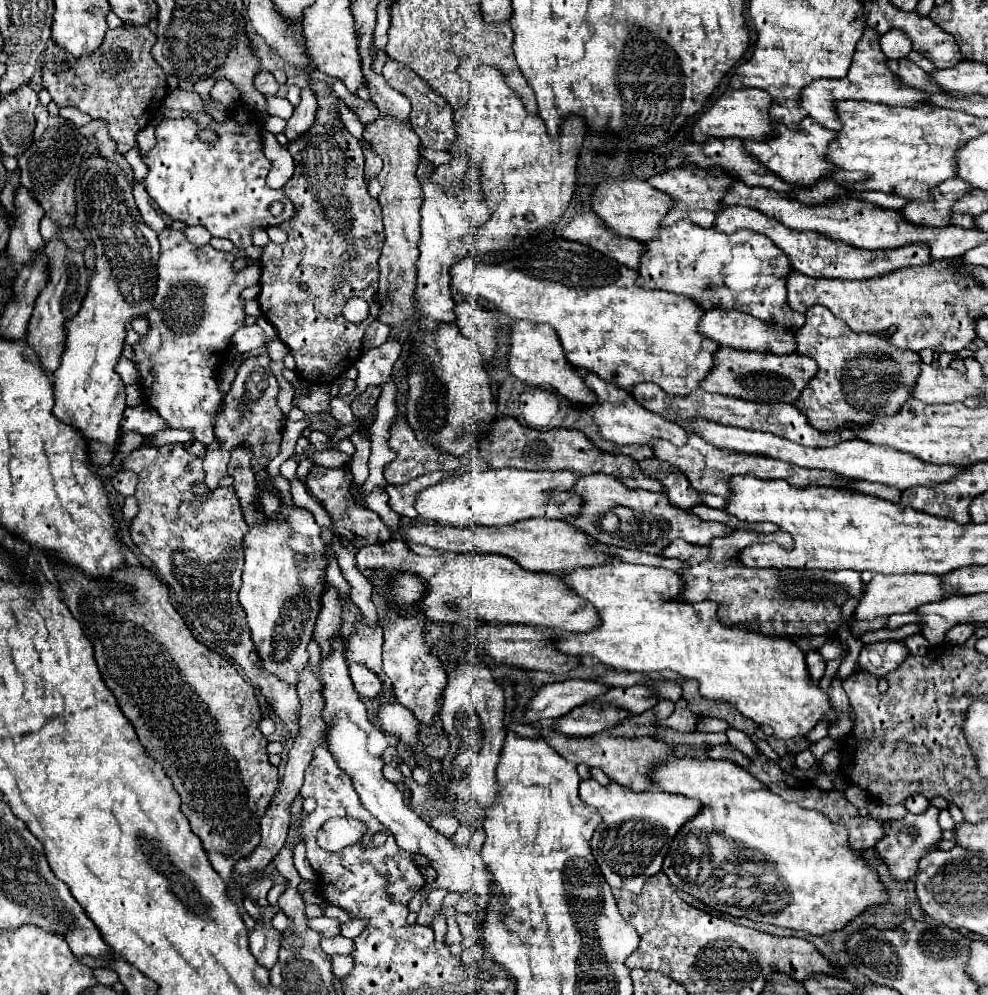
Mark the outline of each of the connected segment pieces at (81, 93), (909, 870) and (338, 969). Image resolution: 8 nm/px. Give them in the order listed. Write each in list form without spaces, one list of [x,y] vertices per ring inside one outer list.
[[[122,25],[118,29],[108,29],[104,43],[86,57],[70,57],[66,49],[52,43],[42,53],[42,85],[52,95],[58,107],[76,107],[90,117],[106,119],[108,131],[116,141],[118,151],[130,151],[136,143],[136,133],[142,131],[156,113],[156,93],[158,111],[166,95],[164,69],[154,61],[152,47],[156,35],[148,27]]]
[[[928,807],[926,813],[922,815],[912,815],[908,813],[904,819],[898,819],[892,823],[892,831],[878,841],[878,845],[874,847],[876,857],[888,867],[890,877],[896,881],[908,881],[918,867],[918,861],[932,849],[938,847],[938,841],[942,839],[942,829],[938,825],[938,809],[936,807]]]
[[[332,955],[332,967],[334,967],[334,976],[343,978],[350,973],[354,966],[354,961],[350,955]]]

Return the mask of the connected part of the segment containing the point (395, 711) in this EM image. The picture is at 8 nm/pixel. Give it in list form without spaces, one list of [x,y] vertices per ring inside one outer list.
[[[384,703],[380,713],[378,713],[380,727],[388,735],[396,735],[402,739],[406,745],[418,745],[418,719],[410,713],[410,709],[398,705],[398,703]]]

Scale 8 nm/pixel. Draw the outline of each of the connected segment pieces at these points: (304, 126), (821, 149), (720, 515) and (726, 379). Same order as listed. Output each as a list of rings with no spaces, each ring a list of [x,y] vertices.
[[[302,87],[302,101],[294,109],[294,115],[288,119],[288,125],[284,129],[284,135],[288,139],[298,139],[302,133],[306,133],[314,119],[316,119],[316,107],[318,103],[314,101],[314,93],[310,93],[310,87]]]
[[[806,117],[796,129],[788,129],[786,125],[774,125],[774,135],[770,135],[766,141],[744,141],[744,149],[752,157],[758,157],[758,161],[762,161],[766,169],[782,177],[786,183],[808,185],[818,181],[818,177],[828,177],[836,171],[834,165],[824,161],[826,145],[834,139],[834,135],[836,131],[828,131],[822,125],[810,121],[810,117]]]
[[[694,505],[694,509],[688,509],[688,511],[698,515],[704,521],[720,521],[724,525],[730,525],[732,529],[746,529],[746,527],[754,529],[756,527],[756,525],[748,525],[748,523],[742,523],[742,527],[738,527],[738,519],[734,519],[732,515],[728,515],[722,509],[712,509],[712,507],[706,507],[706,505]]]
[[[720,347],[714,353],[714,367],[704,377],[700,387],[708,393],[720,393],[760,403],[792,403],[798,399],[804,385],[814,377],[818,365],[804,355],[774,355],[758,351],[740,351],[732,347]]]

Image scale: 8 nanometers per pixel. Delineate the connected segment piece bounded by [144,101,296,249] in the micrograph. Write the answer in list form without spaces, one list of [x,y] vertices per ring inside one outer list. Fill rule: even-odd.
[[[240,101],[226,123],[212,123],[210,129],[218,133],[216,143],[200,141],[196,137],[198,125],[190,117],[164,119],[156,127],[156,145],[144,159],[148,165],[144,185],[148,195],[174,221],[202,225],[212,237],[230,239],[238,249],[246,249],[252,245],[250,231],[254,227],[280,225],[294,217],[296,209],[286,193],[274,191],[266,185],[270,161],[262,153],[260,133],[264,123],[258,123],[252,109]],[[274,201],[284,203],[284,211],[278,217],[272,217],[268,211],[268,205]]]

